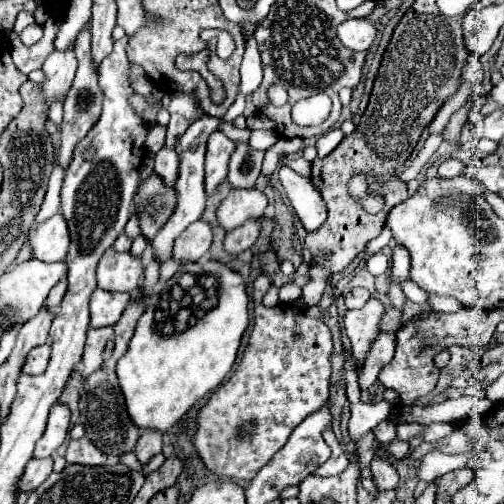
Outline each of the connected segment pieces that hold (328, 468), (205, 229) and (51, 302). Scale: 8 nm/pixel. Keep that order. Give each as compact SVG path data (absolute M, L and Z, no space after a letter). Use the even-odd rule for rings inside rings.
M327 428L327 430L325 430L325 440L329 442L333 454L331 454L331 458L329 458L325 464L321 464L321 466L312 473L313 475L321 476L321 478L323 478L323 476L339 475L347 468L347 464L349 464L345 452L341 450L341 446L339 446L339 442L337 442L337 438L335 438L335 434L333 434L333 428Z
M203 220L193 222L173 244L171 260L177 262L197 262L209 252L211 246L211 226Z
M63 278L63 280L59 280L53 288L51 288L51 292L49 292L49 298L47 298L47 306L53 310L55 306L59 306L61 304L61 300L63 300L63 296L65 296L65 290L67 290L67 278Z

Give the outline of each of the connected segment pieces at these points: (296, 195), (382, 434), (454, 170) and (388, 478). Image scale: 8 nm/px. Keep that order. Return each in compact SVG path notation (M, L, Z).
M289 166L279 168L279 180L307 232L323 226L327 218L327 208L321 194L315 190L309 178L301 178Z
M386 420L379 423L372 432L378 441L390 443L396 438L396 425L389 420Z
M453 158L439 164L439 176L441 178L455 178L455 176L463 174L463 170L465 170L465 164L459 160L453 160Z
M375 458L371 462L371 474L373 474L373 482L375 482L377 492L391 490L399 482L399 474L395 472L393 464L387 458Z

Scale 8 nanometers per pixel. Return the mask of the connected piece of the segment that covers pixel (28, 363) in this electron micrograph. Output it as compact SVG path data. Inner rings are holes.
M47 344L35 346L25 356L25 362L21 366L21 372L23 374L43 374L43 370L47 368L47 362L49 362L49 354L51 354L51 348Z

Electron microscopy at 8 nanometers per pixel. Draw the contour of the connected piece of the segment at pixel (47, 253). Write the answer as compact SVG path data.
M61 214L47 218L45 222L37 224L35 230L29 232L29 246L33 258L43 262L63 262L67 256L67 242L69 230Z

